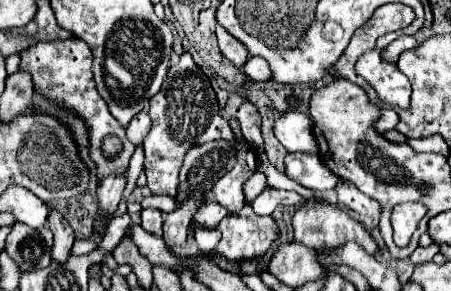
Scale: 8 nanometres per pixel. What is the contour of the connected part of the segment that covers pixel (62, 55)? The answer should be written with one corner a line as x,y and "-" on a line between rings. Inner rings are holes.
67,38
67,40
53,40
53,42
39,42
27,50
23,50
21,54
21,64
19,70
21,72
29,72
33,76
33,84
35,84
35,92
43,94
43,98
47,98
49,102
61,106
61,108
69,108
73,110
77,116
83,118
87,132
89,132
89,154
91,160
95,162
97,168
97,182
101,184
101,180
105,180
107,176
115,174
115,176
123,176
129,168
129,160
135,152
135,146
127,140
125,130
119,126
119,122
111,116
105,100
99,96
97,88
95,88
95,80
91,74
91,50
87,48
87,44
81,38
-
107,134
115,134
121,142
123,142
123,152
115,158
115,160
105,160
101,156
101,140

